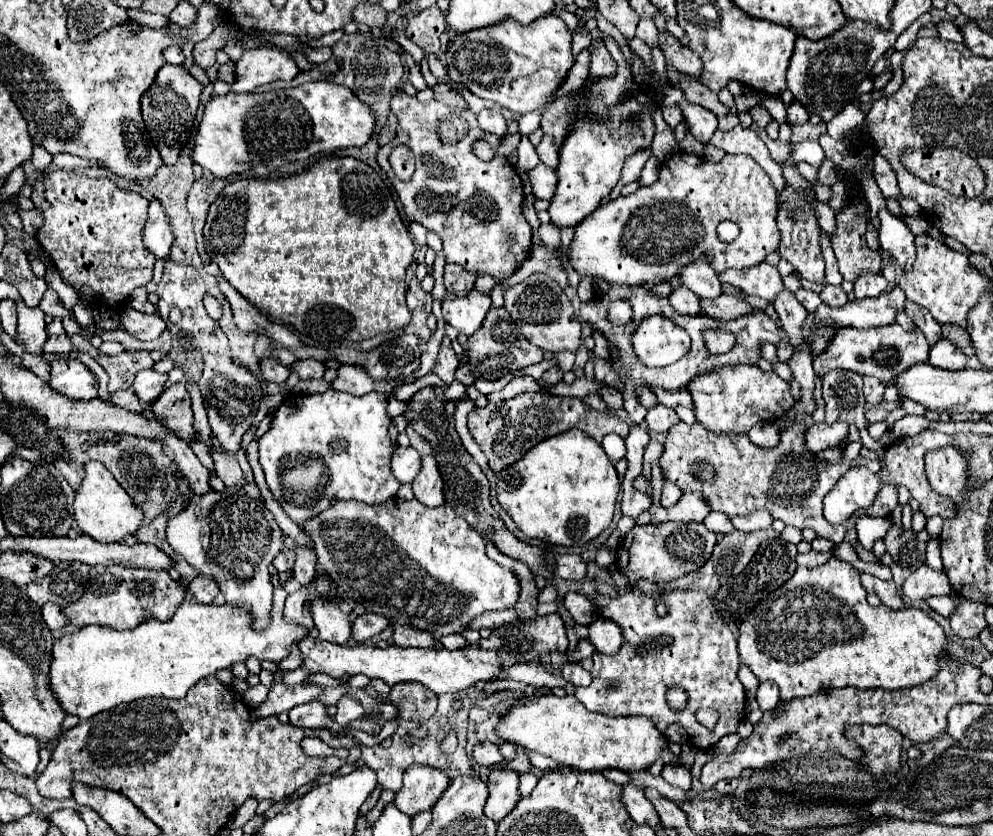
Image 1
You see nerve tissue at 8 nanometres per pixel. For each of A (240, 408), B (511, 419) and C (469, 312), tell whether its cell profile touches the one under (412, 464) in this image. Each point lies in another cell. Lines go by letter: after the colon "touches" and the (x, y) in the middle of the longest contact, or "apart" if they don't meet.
A: apart
B: apart
C: apart

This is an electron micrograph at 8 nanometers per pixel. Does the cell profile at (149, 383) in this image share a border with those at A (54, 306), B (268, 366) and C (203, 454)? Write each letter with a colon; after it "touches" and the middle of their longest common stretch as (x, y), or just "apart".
A: apart
B: apart
C: apart

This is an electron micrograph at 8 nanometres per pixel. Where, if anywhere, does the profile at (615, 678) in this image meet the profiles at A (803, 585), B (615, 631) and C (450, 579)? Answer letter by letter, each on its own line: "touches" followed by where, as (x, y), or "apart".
A: touches (737, 647)
B: touches (623, 636)
C: apart

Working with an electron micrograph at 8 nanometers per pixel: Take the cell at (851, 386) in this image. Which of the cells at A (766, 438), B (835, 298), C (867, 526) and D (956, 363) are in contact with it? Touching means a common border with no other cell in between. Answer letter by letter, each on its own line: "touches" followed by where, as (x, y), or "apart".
A: apart
B: apart
C: apart
D: apart

